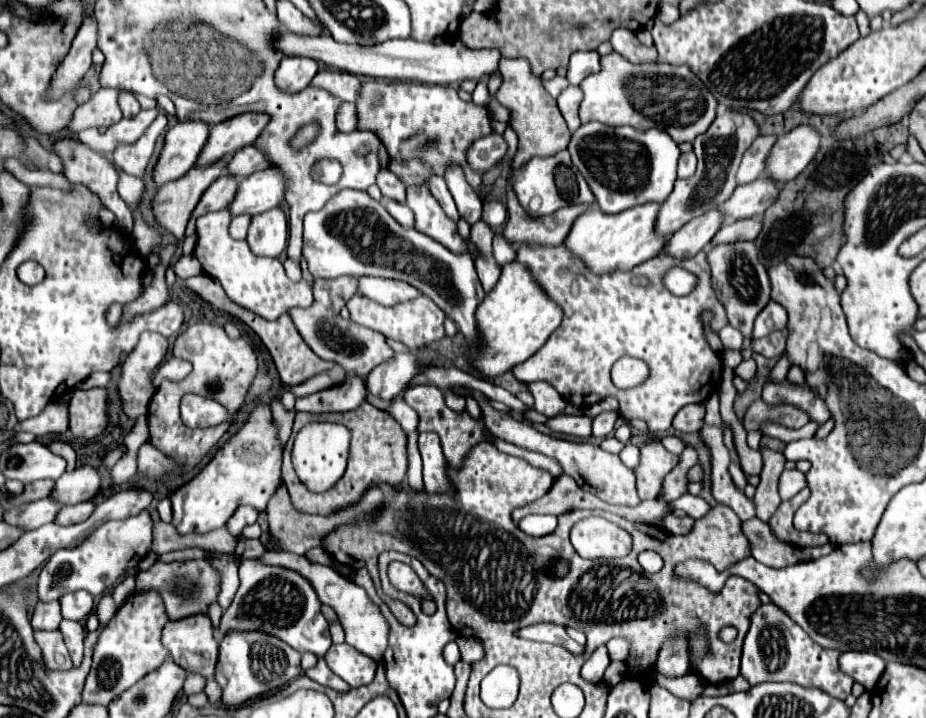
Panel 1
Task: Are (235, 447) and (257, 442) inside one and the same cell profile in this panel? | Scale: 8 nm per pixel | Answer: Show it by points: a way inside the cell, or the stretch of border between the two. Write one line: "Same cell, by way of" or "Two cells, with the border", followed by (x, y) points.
Same cell, by way of (247, 437)

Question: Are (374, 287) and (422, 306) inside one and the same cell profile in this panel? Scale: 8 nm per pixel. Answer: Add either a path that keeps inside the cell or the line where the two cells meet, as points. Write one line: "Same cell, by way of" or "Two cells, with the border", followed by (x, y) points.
Two cells, with the border (358, 294), (387, 307), (396, 306), (397, 303), (414, 299), (420, 294)

